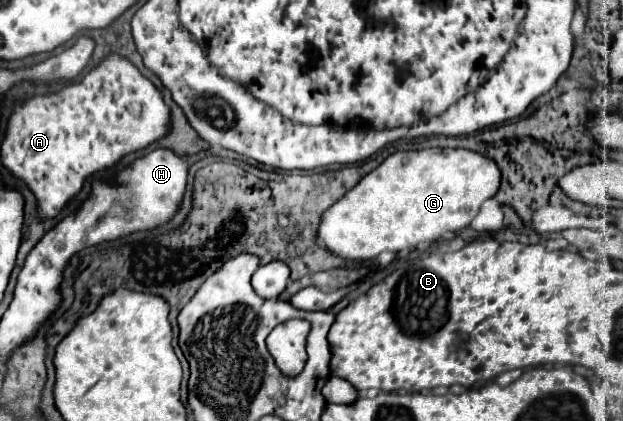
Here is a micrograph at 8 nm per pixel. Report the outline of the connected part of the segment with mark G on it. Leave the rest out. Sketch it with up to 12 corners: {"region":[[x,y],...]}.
{"region":[[462,148],[390,154],[324,210],[364,262],[466,228],[500,186]]}

